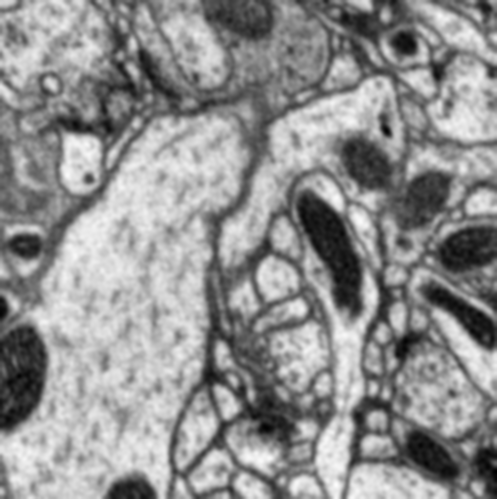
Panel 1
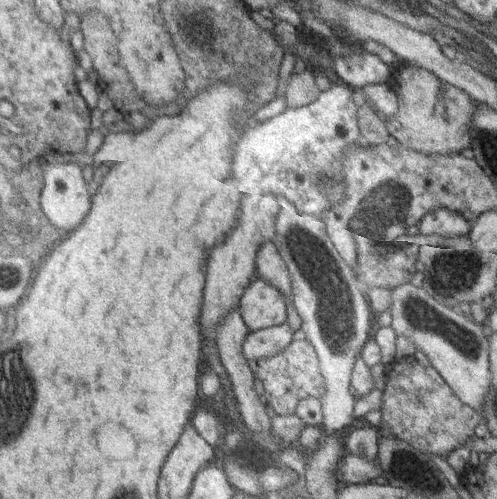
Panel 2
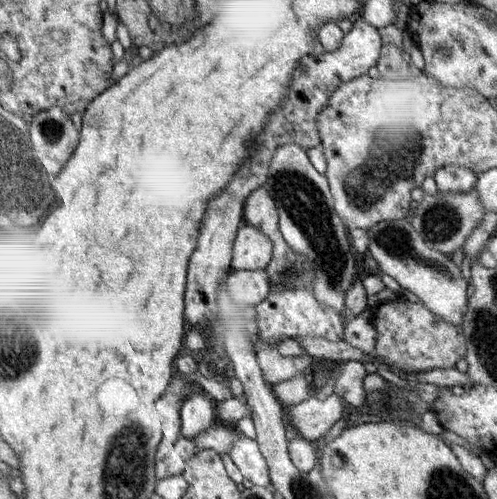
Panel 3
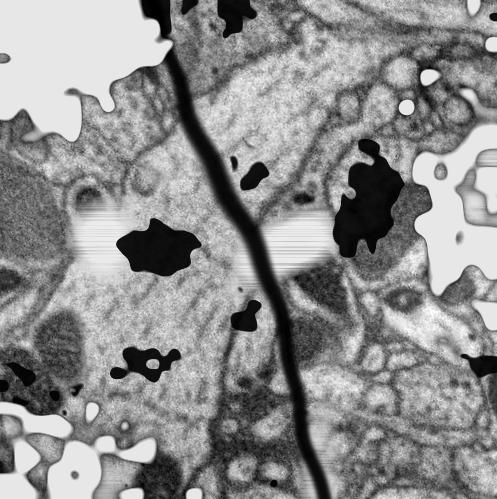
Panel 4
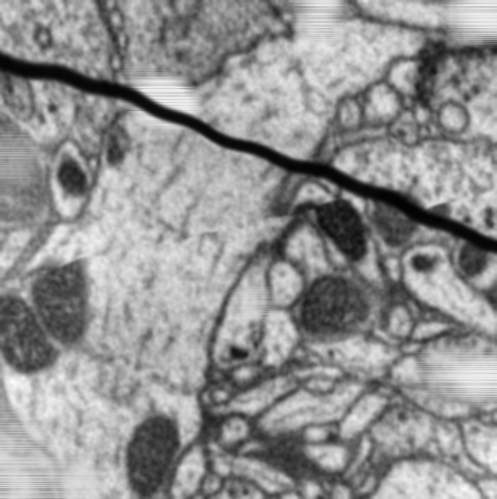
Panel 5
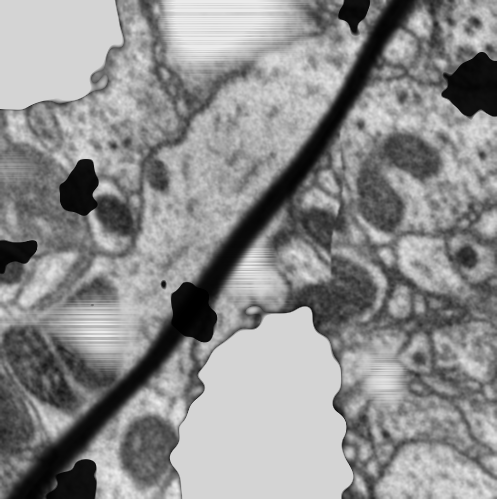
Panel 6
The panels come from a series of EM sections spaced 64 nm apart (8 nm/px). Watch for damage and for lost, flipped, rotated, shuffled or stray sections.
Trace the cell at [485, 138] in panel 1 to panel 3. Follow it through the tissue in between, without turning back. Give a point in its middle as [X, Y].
[474, 63]

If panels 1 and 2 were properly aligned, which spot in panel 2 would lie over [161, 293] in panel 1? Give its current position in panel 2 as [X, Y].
[146, 319]

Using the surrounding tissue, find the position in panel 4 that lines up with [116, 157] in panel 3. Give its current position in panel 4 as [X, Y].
[165, 217]

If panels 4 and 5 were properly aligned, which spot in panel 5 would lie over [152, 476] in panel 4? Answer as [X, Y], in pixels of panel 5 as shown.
[147, 442]

